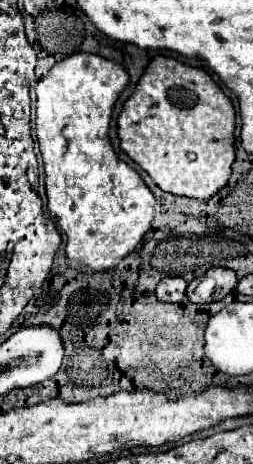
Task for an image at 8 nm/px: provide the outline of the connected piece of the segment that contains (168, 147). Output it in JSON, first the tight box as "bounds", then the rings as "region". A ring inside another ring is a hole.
{"bounds":[117,57,235,199],"region":[[[155,57],[117,119],[121,149],[167,193],[209,199],[221,191],[235,161],[235,109],[231,99],[199,67]]]}

